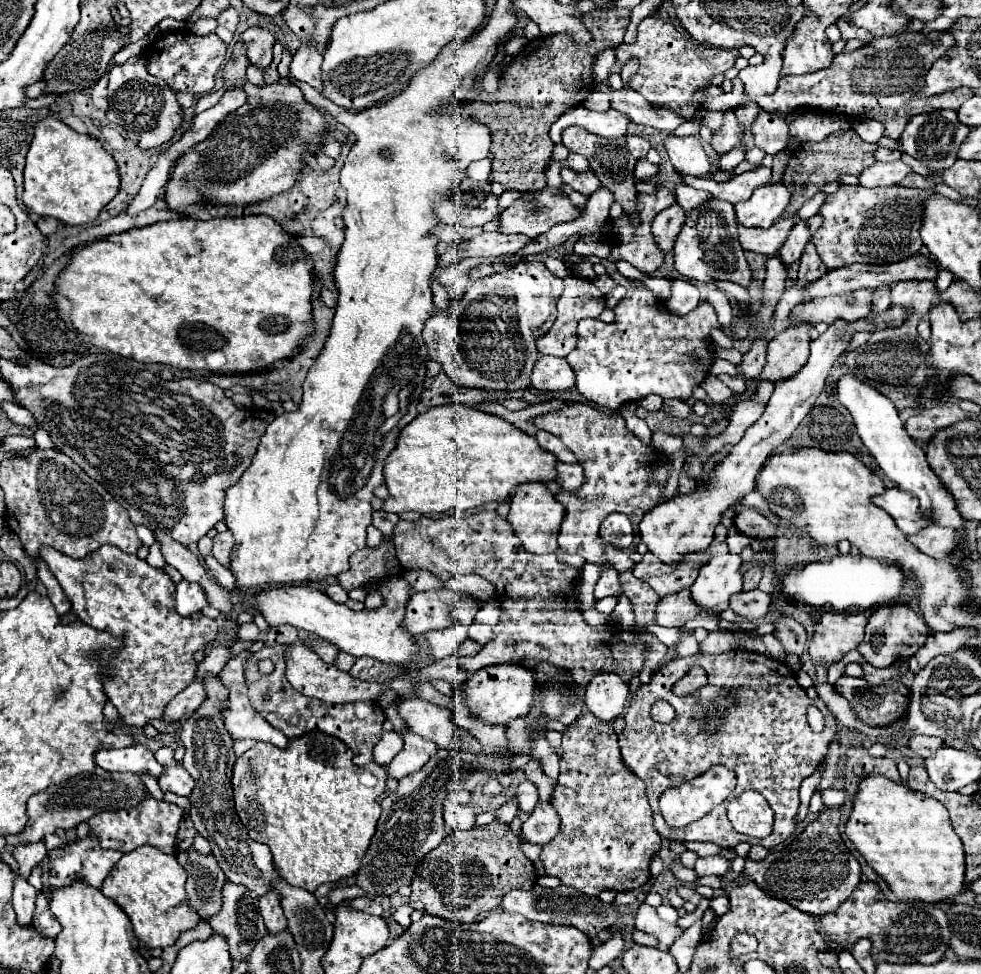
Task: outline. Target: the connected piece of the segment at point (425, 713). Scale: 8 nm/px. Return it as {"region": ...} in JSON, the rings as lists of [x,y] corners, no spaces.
{"region":[[[413,697],[399,703],[399,717],[405,721],[409,731],[433,741],[439,749],[453,749],[459,745],[451,711],[445,707],[437,707],[421,697]]]}

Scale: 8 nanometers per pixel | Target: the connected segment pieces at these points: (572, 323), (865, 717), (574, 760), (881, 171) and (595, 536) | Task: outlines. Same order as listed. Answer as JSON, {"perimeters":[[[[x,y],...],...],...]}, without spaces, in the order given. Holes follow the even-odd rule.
{"perimeters":[[[[575,275],[563,277],[563,293],[557,305],[559,313],[549,333],[535,339],[537,351],[543,355],[567,357],[577,341],[577,323],[583,317],[599,317],[605,309],[603,299],[583,297],[583,279]]],[[[841,675],[835,683],[835,691],[849,701],[857,719],[867,725],[889,727],[907,715],[909,687],[897,679],[871,685],[865,679]]],[[[585,711],[585,715],[577,717],[577,721],[573,721],[563,733],[563,749],[561,775],[551,799],[561,817],[561,833],[541,851],[547,875],[559,877],[563,885],[575,887],[585,895],[599,895],[605,889],[631,891],[645,885],[651,877],[649,863],[659,851],[661,835],[653,827],[653,813],[645,795],[645,783],[623,765],[612,721],[601,721],[593,717],[593,713]]],[[[899,161],[893,163],[875,163],[867,169],[863,169],[863,173],[859,175],[859,185],[863,187],[889,187],[889,185],[897,185],[903,177],[907,177],[913,169]]],[[[583,401],[561,411],[539,415],[533,423],[539,429],[557,435],[575,453],[579,465],[585,469],[585,483],[579,491],[559,491],[555,495],[557,501],[565,507],[565,517],[559,529],[559,547],[567,553],[581,555],[587,563],[611,563],[619,573],[629,571],[633,567],[629,557],[633,551],[607,545],[599,535],[599,527],[609,513],[619,511],[629,515],[634,535],[638,534],[643,513],[661,499],[661,487],[669,475],[665,467],[667,459],[661,459],[665,453],[657,451],[655,447],[641,445],[641,441],[627,429],[625,419],[617,411],[593,409]],[[647,451],[657,451],[657,455],[649,455]]]]}

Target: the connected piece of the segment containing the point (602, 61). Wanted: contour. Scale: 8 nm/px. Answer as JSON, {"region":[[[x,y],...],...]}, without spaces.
{"region":[[[617,47],[605,49],[605,51],[595,59],[595,63],[593,63],[593,79],[595,79],[595,83],[603,83],[603,81],[609,77],[609,73],[611,73],[615,61],[617,61],[615,51],[617,51]]]}

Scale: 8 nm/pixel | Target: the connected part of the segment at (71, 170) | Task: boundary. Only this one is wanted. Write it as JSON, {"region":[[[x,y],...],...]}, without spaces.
{"region":[[[55,117],[37,123],[27,151],[23,203],[39,217],[53,217],[67,225],[95,221],[99,211],[117,195],[119,173],[111,153],[93,137],[73,131]]]}

